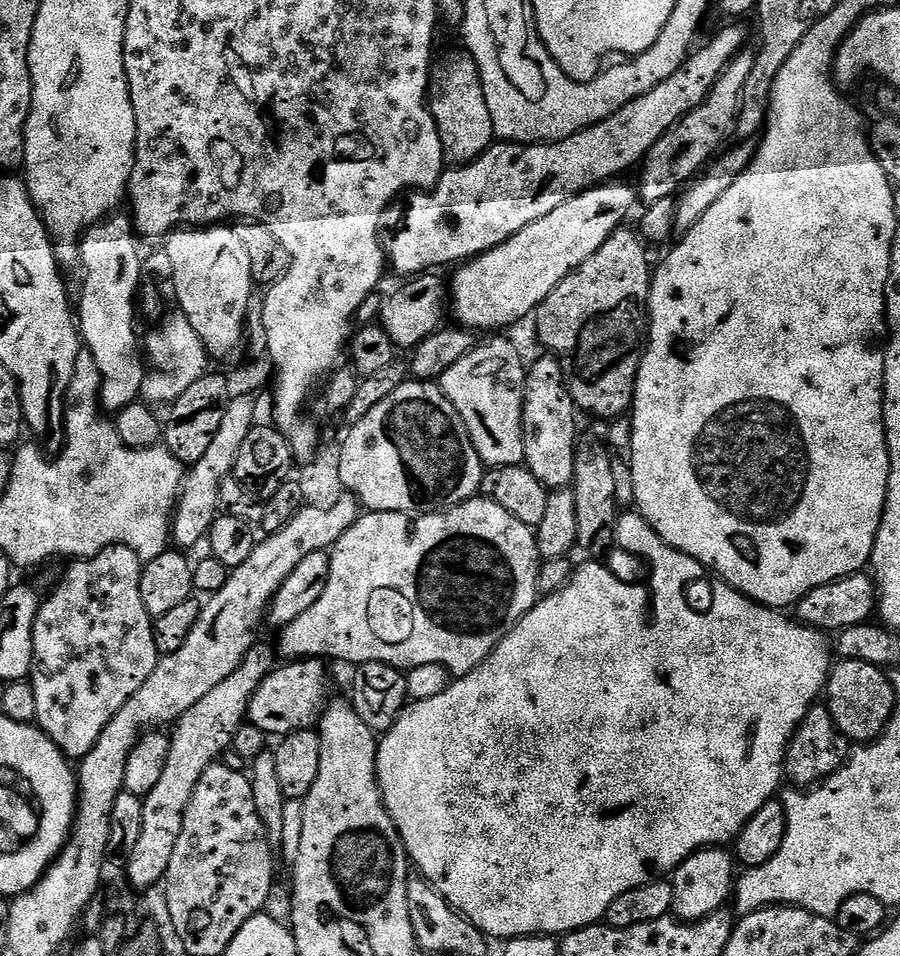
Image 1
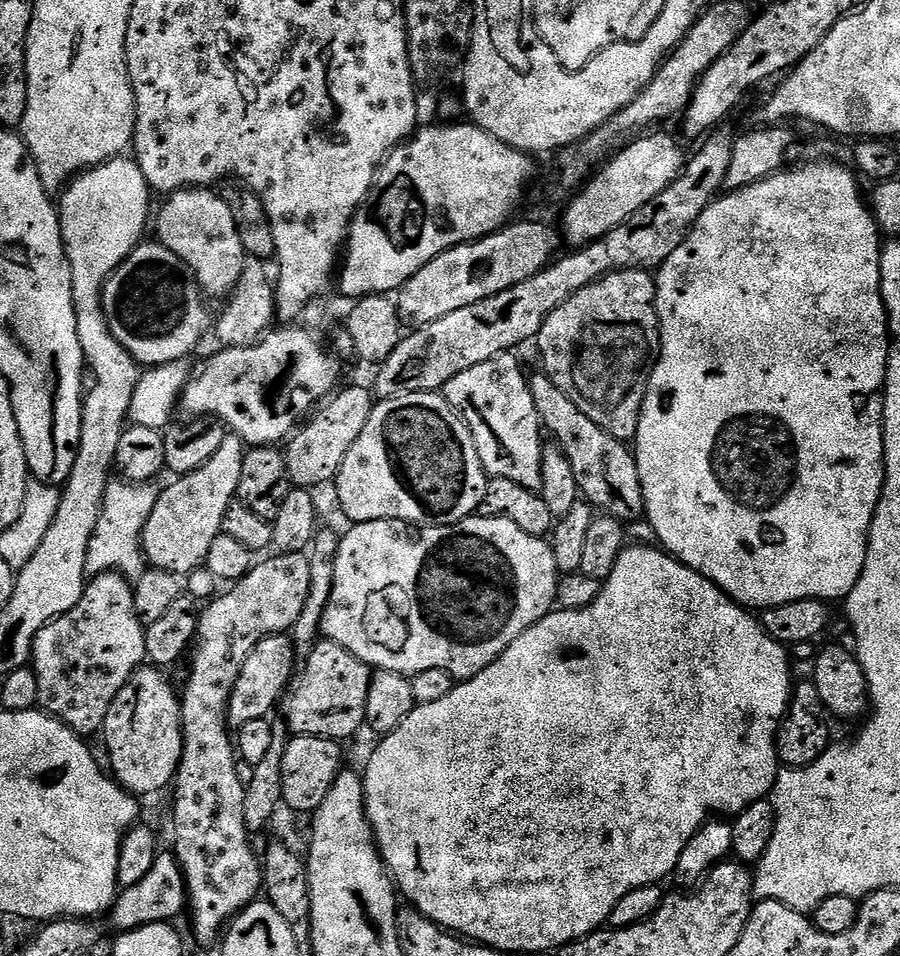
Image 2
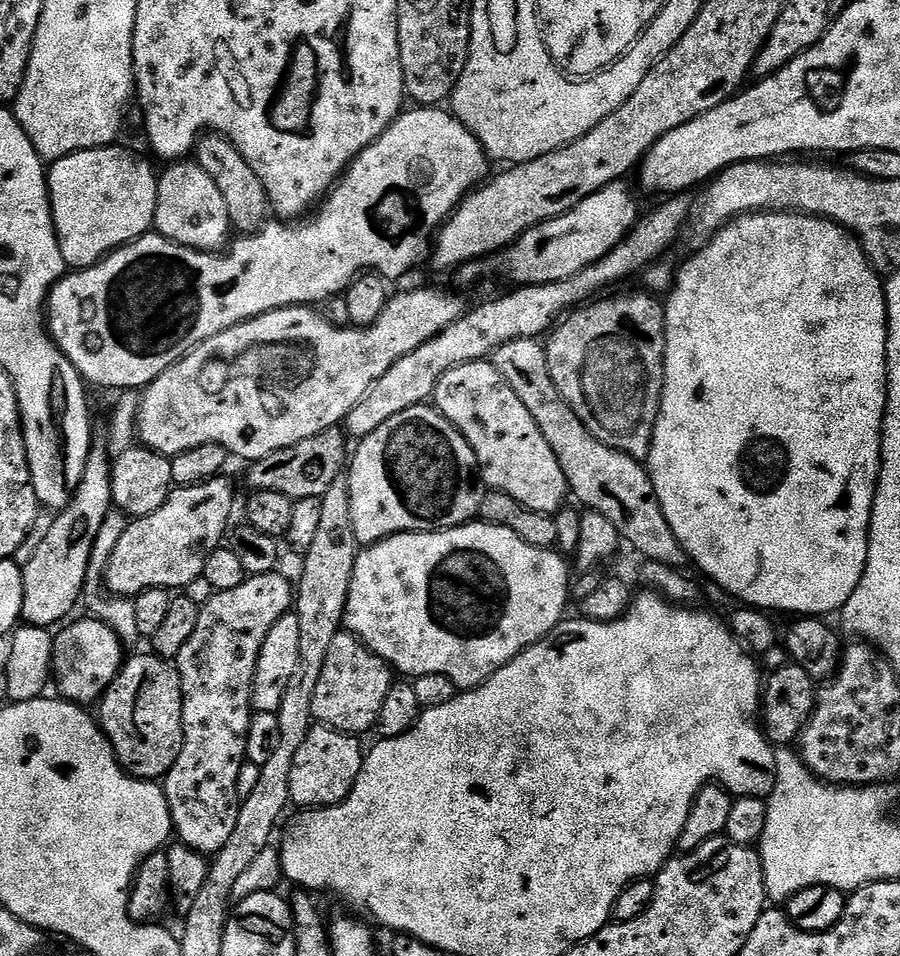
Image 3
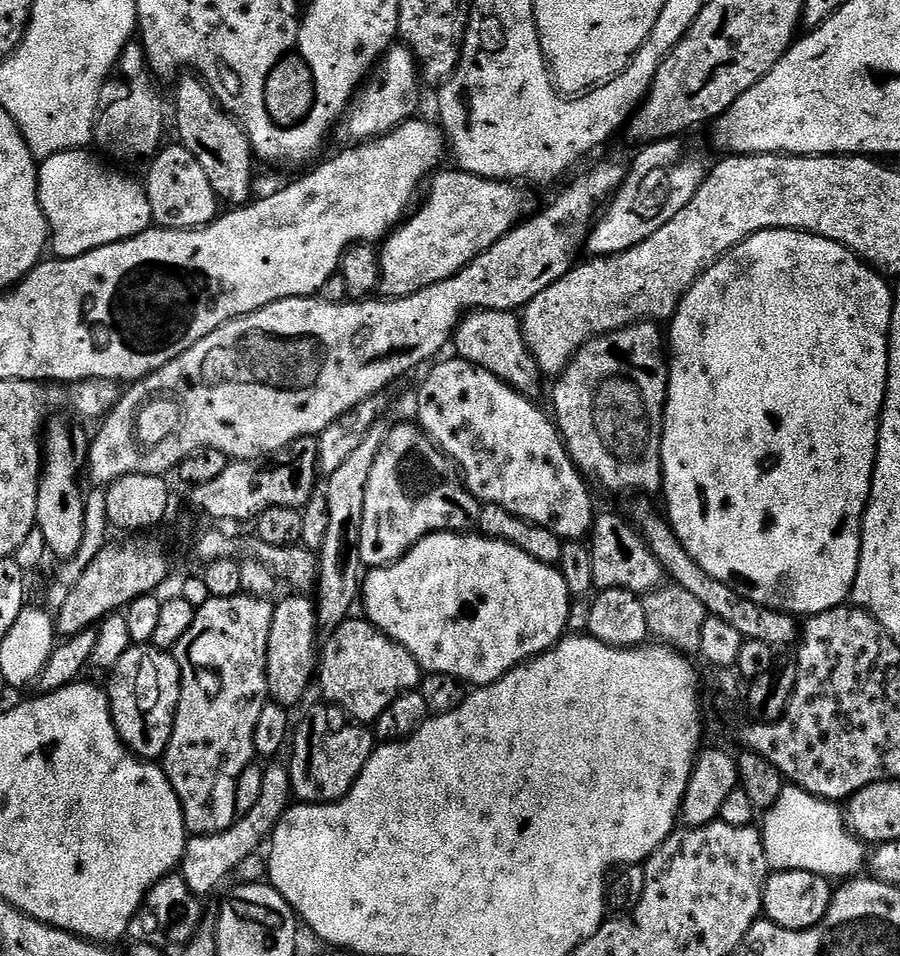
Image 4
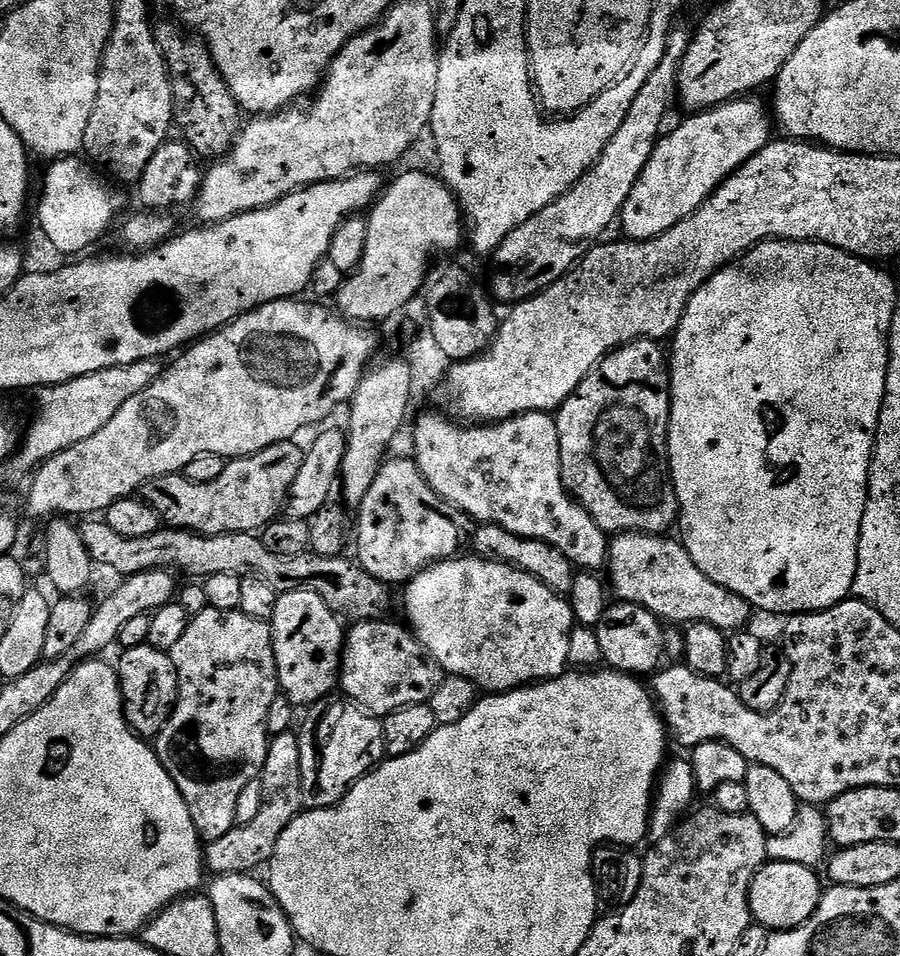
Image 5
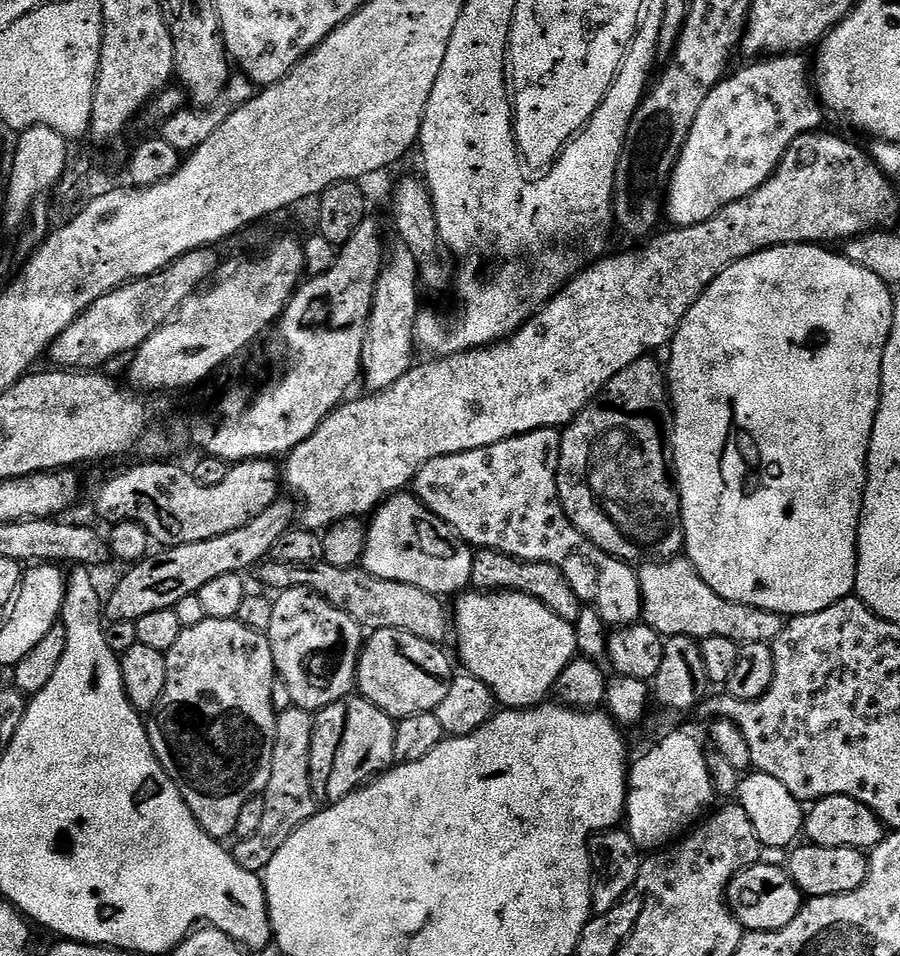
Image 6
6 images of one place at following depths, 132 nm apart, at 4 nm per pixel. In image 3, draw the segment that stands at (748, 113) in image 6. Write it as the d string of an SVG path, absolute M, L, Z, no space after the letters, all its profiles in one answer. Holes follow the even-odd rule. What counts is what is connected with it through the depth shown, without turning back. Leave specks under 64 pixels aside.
M627 179L615 180L598 194L582 198L574 210L526 230L526 234L508 245L499 253L498 260L502 267L508 268L512 284L527 286L562 282L566 278L574 278L574 274L586 270L586 266L606 258L614 246L626 239L642 215L642 207L635 194L628 192L628 183Z

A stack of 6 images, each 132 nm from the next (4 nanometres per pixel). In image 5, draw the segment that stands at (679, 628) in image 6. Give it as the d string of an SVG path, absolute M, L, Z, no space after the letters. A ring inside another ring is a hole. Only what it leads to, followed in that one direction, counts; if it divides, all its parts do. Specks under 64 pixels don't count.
M622 532L611 537L606 580L615 599L642 606L659 616L661 621L673 620L681 626L699 622L721 628L725 634L747 629L748 619L754 615L752 605L706 578L683 543L679 539L668 538L667 535L650 532Z

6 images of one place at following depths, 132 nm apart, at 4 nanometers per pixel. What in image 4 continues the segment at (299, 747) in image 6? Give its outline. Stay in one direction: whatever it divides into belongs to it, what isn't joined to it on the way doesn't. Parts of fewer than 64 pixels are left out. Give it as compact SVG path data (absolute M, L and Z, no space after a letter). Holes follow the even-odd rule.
M272 762L265 767L262 794L259 795L254 810L251 810L247 816L237 819L235 824L231 824L227 830L220 834L189 835L188 845L184 847L182 875L195 896L207 898L247 856L255 854L256 848L262 847L261 849L263 849L266 841L275 832L278 822L283 818L285 812L289 811L294 800L292 769L287 763L276 763L280 762Z

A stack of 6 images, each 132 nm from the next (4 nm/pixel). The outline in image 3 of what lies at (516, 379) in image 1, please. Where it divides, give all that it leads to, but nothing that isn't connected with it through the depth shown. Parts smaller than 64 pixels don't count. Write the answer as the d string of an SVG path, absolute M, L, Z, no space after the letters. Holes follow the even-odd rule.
M475 360L442 374L436 387L434 407L464 435L466 442L470 442L476 455L479 479L483 483L485 480L491 491L510 494L514 502L530 510L538 510L547 516L565 507L567 500L564 499L569 499L570 496L566 474L562 474L562 466L558 466L558 458L554 458L554 450L550 450L546 438L542 438L538 422L534 422L534 417L530 414L530 410L526 410L526 405L518 399L518 394L510 390L510 382L506 382L506 378L498 374L495 363Z

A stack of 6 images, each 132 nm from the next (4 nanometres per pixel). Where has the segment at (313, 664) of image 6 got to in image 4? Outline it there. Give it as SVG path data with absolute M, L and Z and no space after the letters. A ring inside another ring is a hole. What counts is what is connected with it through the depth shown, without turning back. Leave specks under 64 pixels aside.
M288 594L281 604L277 603L274 607L274 622L270 626L270 642L268 643L268 694L275 703L280 704L283 708L292 710L294 706L308 692L308 687L313 687L314 681L318 676L318 629L316 626L316 605L307 595L304 594Z

